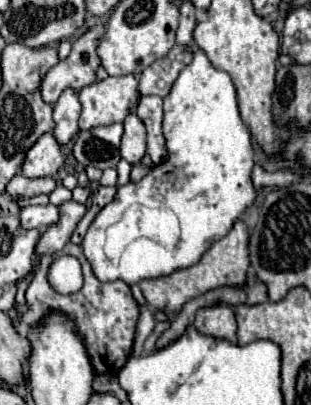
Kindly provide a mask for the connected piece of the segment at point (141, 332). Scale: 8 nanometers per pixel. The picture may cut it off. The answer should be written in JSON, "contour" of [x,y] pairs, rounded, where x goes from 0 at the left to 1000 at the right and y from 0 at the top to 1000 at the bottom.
{"contour":[[[450,756],[450,790],[437,805],[437,835],[431,835],[431,874],[457,869],[457,849],[476,835],[476,825],[495,815],[495,770],[476,756]]]}

